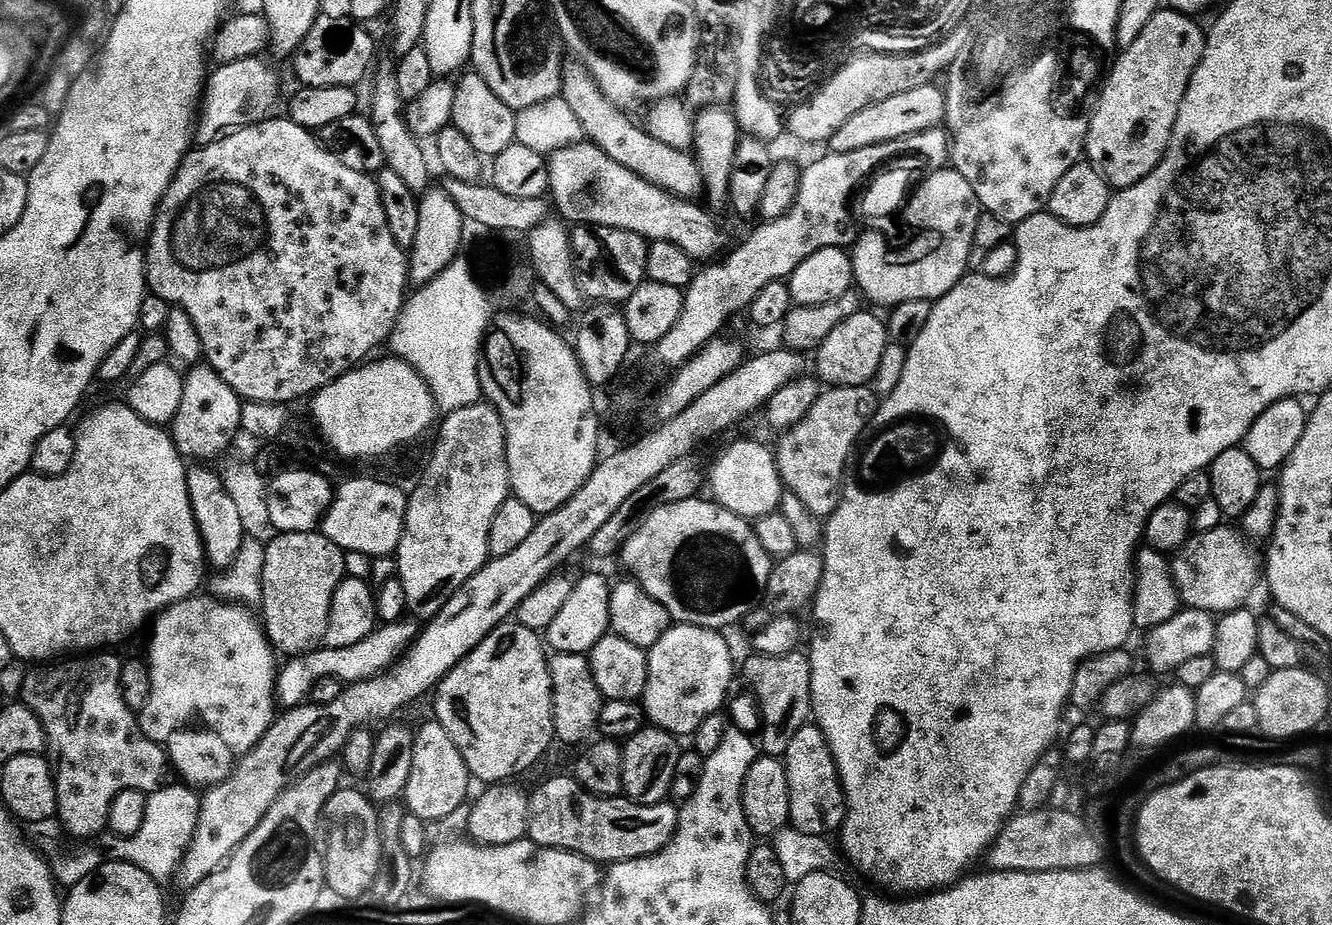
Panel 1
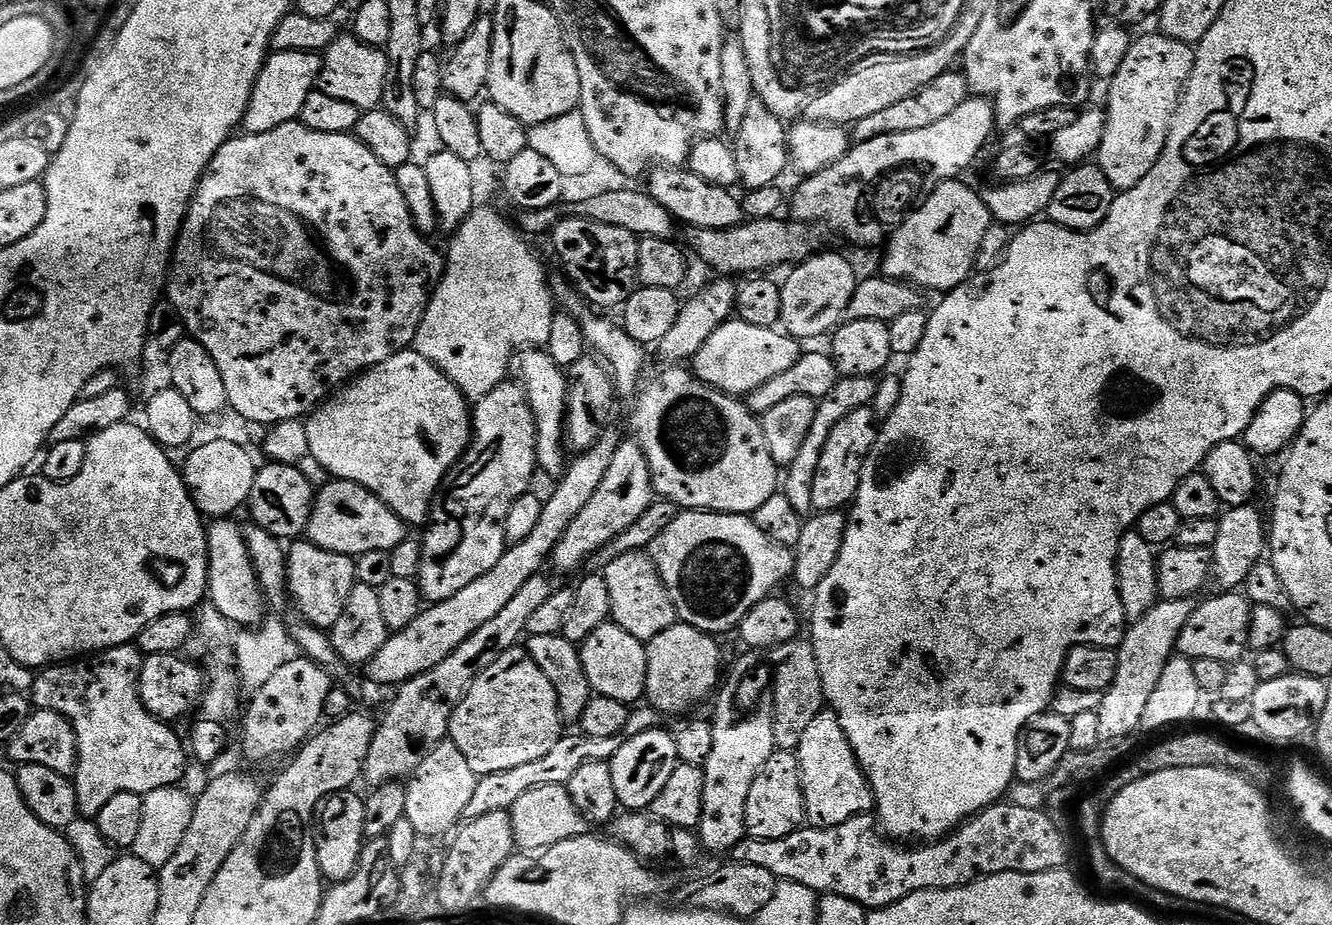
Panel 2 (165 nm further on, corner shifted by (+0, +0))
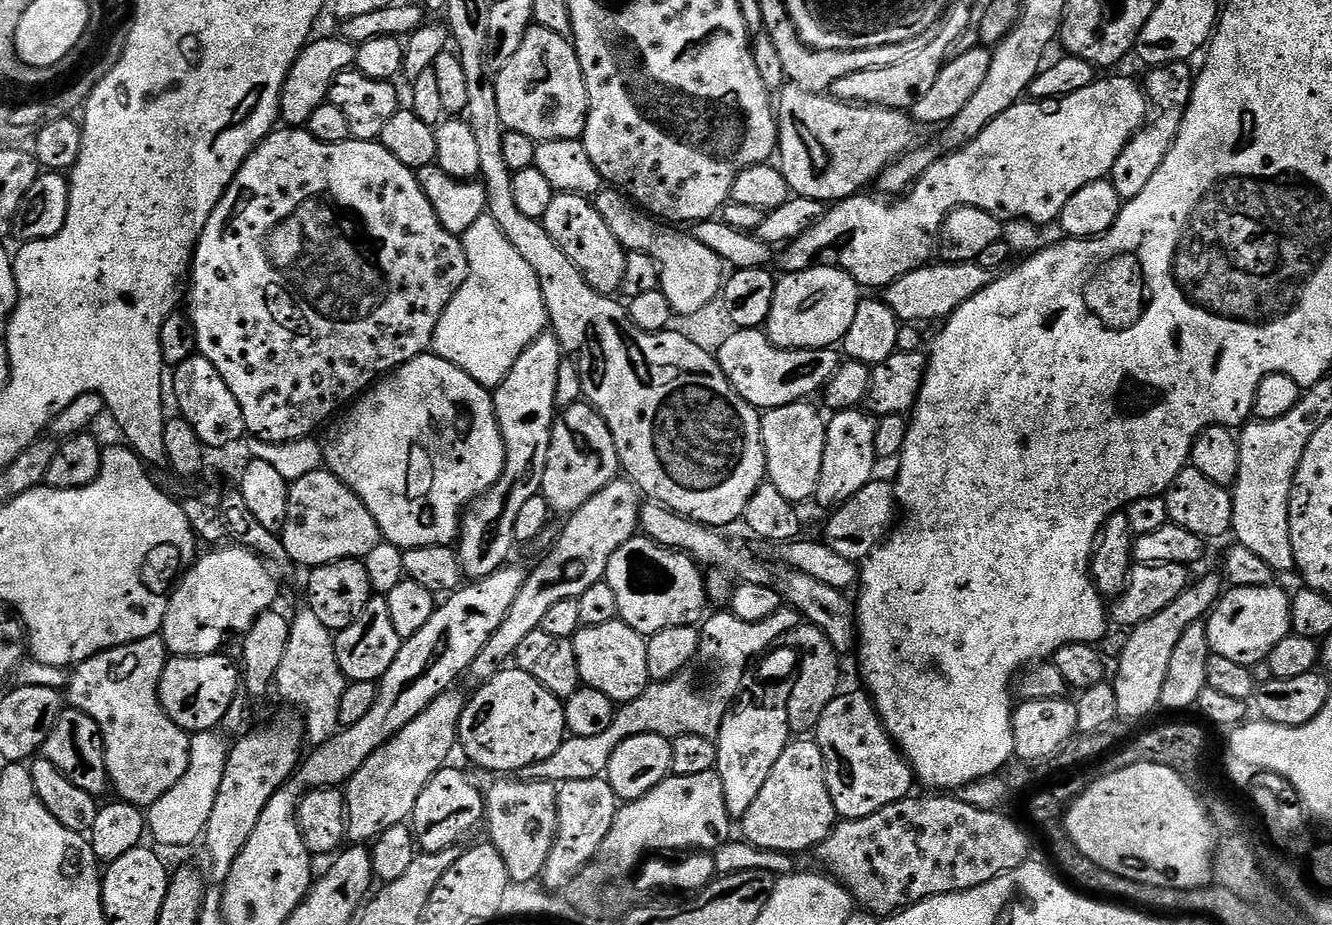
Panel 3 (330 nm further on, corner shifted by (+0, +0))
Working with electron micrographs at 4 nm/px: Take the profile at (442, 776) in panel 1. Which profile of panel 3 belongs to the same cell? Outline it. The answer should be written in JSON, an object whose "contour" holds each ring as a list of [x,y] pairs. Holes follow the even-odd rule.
{"contour":[[[445,766],[430,778],[426,790],[418,794],[418,802],[414,802],[414,810],[410,817],[412,835],[415,836],[420,852],[437,852],[457,847],[467,832],[476,828],[476,823],[484,820],[484,798],[481,789],[476,789],[468,781],[464,772],[453,766]]]}

